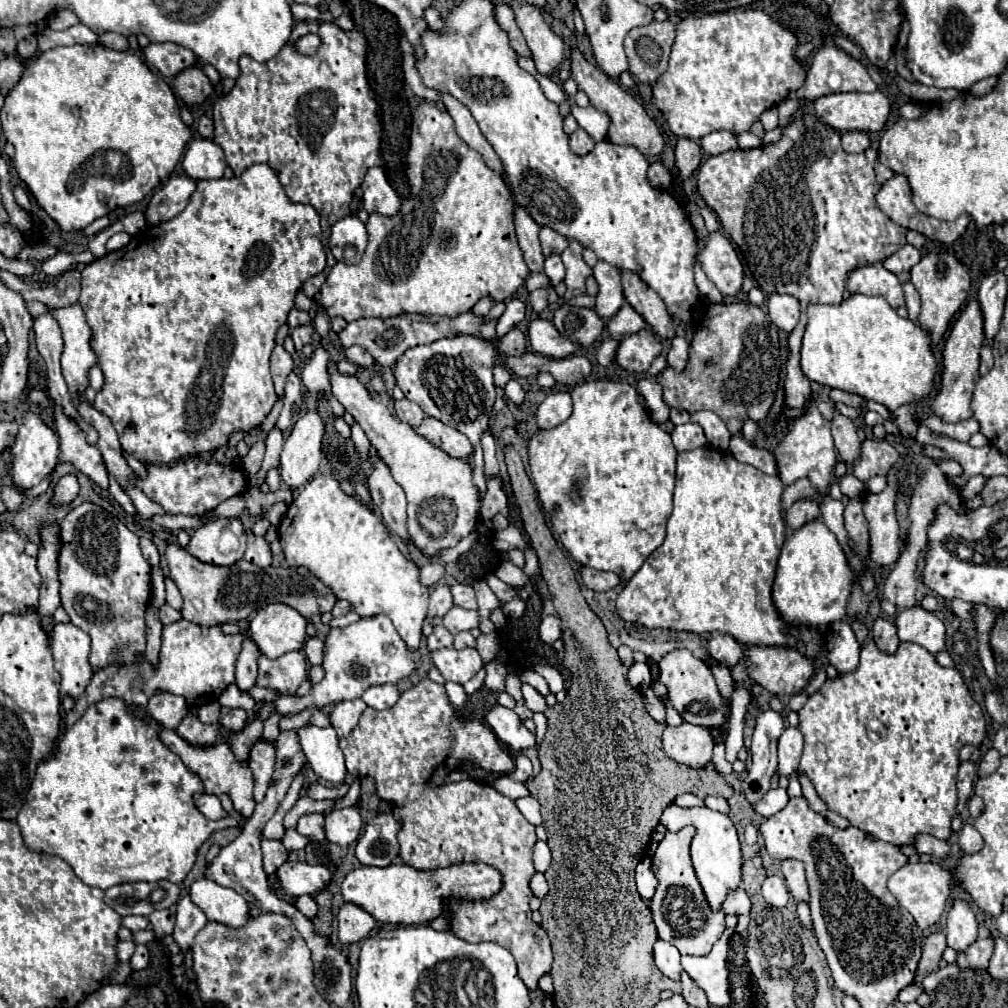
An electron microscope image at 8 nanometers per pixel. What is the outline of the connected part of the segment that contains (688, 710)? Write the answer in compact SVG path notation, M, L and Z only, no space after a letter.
M673 650L659 662L659 682L663 682L669 690L669 704L681 714L681 718L689 724L697 724L703 728L715 728L725 726L731 714L731 708L725 704L725 698L721 696L715 678L709 670L709 666L695 658L689 650Z

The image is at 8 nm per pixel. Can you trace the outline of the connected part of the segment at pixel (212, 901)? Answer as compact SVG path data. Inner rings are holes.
M209 878L193 882L189 896L207 914L209 920L221 922L229 928L243 928L243 924L247 924L251 918L249 904L243 900L243 896L231 888L215 884Z

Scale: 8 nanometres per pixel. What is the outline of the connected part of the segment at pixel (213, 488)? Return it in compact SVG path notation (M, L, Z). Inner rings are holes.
M187 458L187 460L179 460L175 464L167 464L167 466L155 466L149 464L147 466L147 478L139 480L139 488L157 504L163 506L163 510L167 514L205 514L211 512L213 508L217 508L223 500L233 498L237 494L241 494L247 488L247 482L243 478L243 474L233 468L233 466L221 466L221 464L207 464L201 458Z

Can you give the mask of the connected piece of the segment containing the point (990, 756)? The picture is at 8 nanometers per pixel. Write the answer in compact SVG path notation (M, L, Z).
M991 748L983 758L981 758L981 762L979 762L979 770L977 770L977 774L983 778L983 776L989 776L989 774L993 774L997 768L999 768L999 760L1001 760L1001 756L999 756L999 752L995 752L995 748Z

